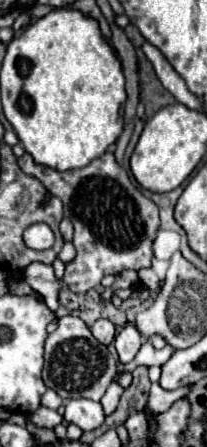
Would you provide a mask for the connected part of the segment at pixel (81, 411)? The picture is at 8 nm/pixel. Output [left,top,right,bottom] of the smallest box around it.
[65,398,105,430]

